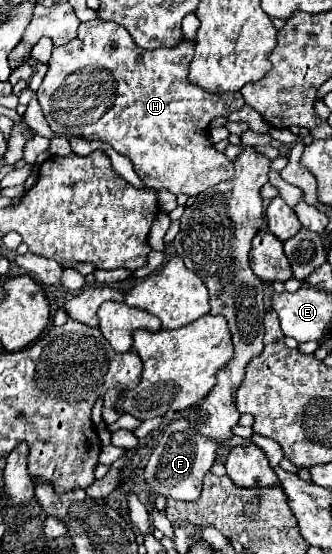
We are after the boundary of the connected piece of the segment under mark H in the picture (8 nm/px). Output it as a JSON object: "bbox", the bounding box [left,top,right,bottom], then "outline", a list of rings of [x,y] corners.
{"bbox":[36,19,244,197],"outline":[[[92,19],[80,23],[78,35],[70,43],[52,51],[48,73],[36,95],[54,135],[100,139],[132,161],[134,171],[146,187],[192,197],[206,191],[208,187],[218,185],[220,181],[230,181],[234,177],[234,165],[224,153],[218,153],[208,139],[208,123],[210,119],[218,115],[230,115],[244,105],[242,93],[208,95],[208,91],[202,87],[188,83],[192,55],[194,45],[188,41],[182,41],[180,47],[174,49],[140,51],[124,27]]]}

